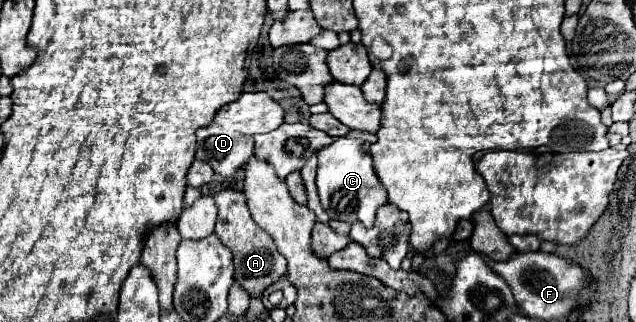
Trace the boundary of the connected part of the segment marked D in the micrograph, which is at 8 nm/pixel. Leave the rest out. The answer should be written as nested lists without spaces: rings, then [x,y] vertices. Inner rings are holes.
[[[242,93],[238,101],[232,101],[224,105],[216,113],[216,121],[212,121],[210,127],[204,127],[198,131],[198,151],[196,159],[206,161],[212,165],[212,169],[222,177],[232,177],[240,167],[248,163],[252,157],[252,135],[256,133],[268,133],[284,123],[286,111],[280,103],[276,103],[268,93]],[[244,141],[248,145],[244,145]]]

